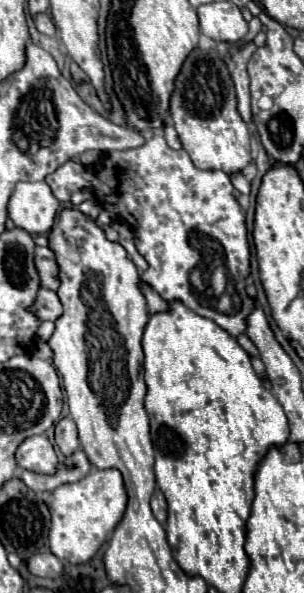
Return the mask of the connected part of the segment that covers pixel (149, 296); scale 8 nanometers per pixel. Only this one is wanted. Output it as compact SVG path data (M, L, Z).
M139 284L141 286L141 292L143 292L143 296L145 296L145 300L147 300L147 306L149 306L149 312L151 314L157 314L157 312L167 312L169 310L169 302L167 300L163 300L149 284Z

